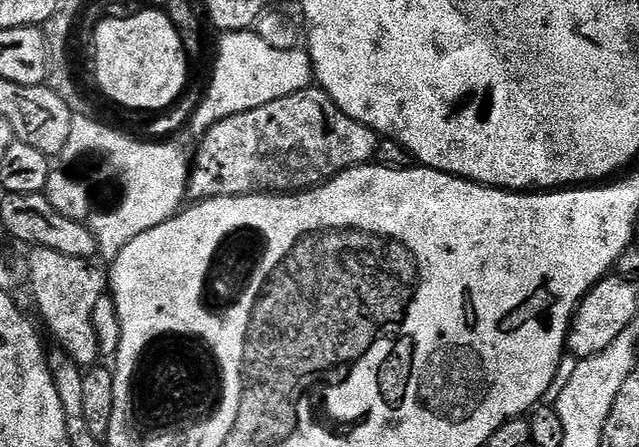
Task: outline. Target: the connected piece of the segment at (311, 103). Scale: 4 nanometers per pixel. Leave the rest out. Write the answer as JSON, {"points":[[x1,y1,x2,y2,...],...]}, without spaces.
{"points":[[313,85,302,89,298,93,290,93,290,97,282,97,278,101,270,101,270,105,262,105,258,109,250,109,246,113,238,113,234,117,226,117,222,121,218,121,218,125,214,125,208,130,205,135,199,136,198,142,200,143,196,147,196,155,194,151,194,158,190,163,190,174,188,177,188,195,191,196,193,200,203,201,205,199,217,199,218,197,238,197,239,195,287,195,289,193,299,193,302,191,307,191,311,188,318,187,322,183,328,182,329,179,334,178,336,175,342,174,344,171,348,171,352,167,362,167,368,164,371,164,376,158,376,146,378,142,378,136,375,131,371,131,366,125,362,125,358,121,354,121,354,117,346,117,346,113,342,113,342,109,338,109,338,105,330,98,329,95,324,92,323,87,319,85]]}

